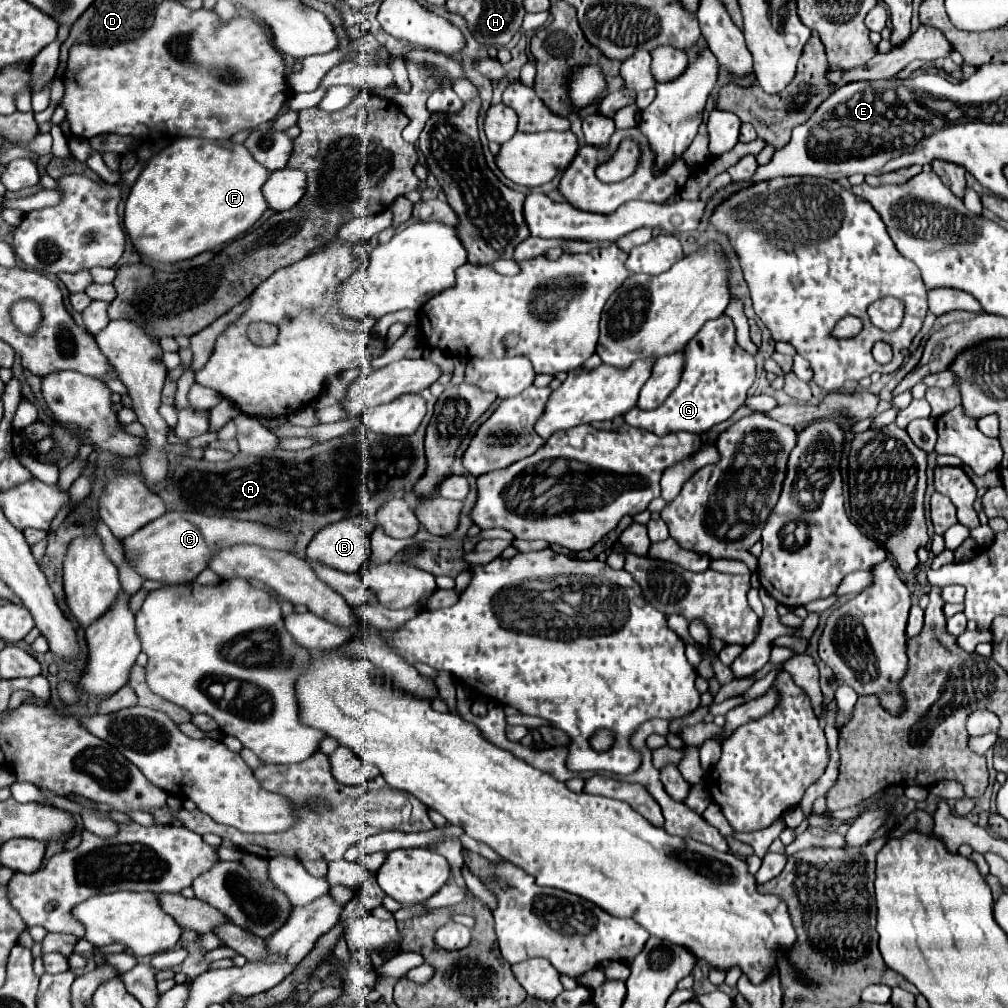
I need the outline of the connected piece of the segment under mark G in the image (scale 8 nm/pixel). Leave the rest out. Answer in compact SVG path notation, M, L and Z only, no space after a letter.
M720 315L714 321L706 321L704 327L684 347L684 367L678 387L666 397L666 401L654 411L630 411L624 421L632 427L666 435L674 431L706 433L712 425L732 417L736 409L744 405L746 391L754 383L756 363L754 357L738 347L734 337L732 319Z

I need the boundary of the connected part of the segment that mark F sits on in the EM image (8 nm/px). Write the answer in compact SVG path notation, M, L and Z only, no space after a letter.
M176 137L168 147L156 153L138 175L130 189L124 209L124 227L134 247L154 261L176 263L200 255L216 245L232 241L250 229L268 209L262 195L262 185L268 179L268 169L252 159L252 153L230 139L212 141L202 137Z

